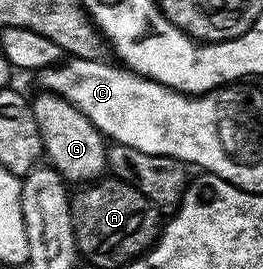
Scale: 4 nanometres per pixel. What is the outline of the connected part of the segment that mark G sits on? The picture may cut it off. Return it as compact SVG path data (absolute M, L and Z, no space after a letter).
M41 92L38 98L32 99L32 103L35 112L35 124L39 124L41 149L48 165L59 171L61 177L69 184L92 184L102 177L107 170L107 142L95 128L95 124L91 124L91 120L87 120L87 116L83 116L83 112L79 112L79 108L75 108L75 104L59 97L58 94Z

